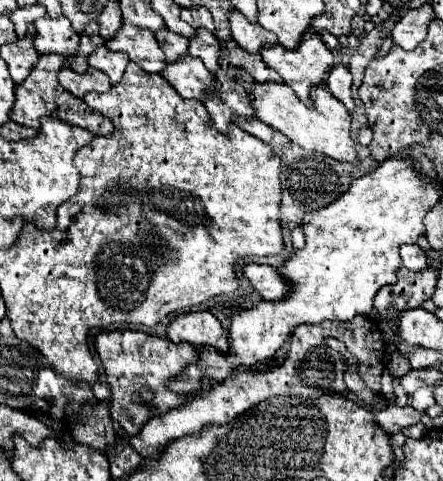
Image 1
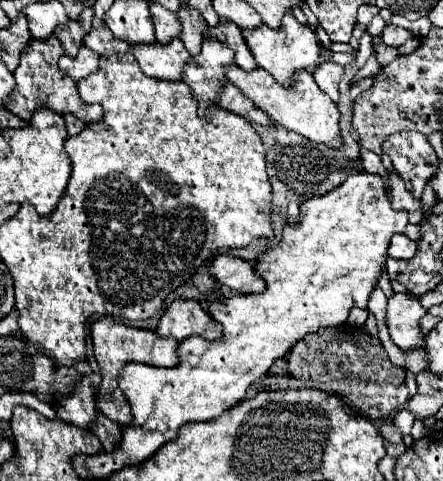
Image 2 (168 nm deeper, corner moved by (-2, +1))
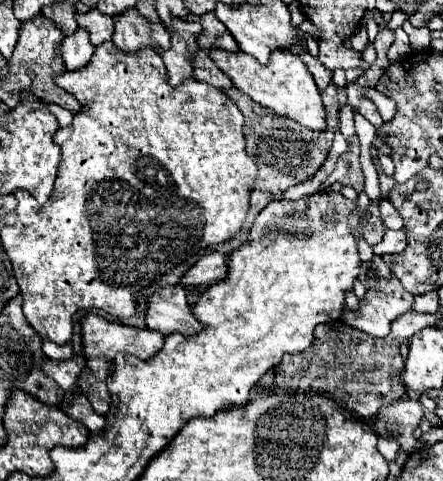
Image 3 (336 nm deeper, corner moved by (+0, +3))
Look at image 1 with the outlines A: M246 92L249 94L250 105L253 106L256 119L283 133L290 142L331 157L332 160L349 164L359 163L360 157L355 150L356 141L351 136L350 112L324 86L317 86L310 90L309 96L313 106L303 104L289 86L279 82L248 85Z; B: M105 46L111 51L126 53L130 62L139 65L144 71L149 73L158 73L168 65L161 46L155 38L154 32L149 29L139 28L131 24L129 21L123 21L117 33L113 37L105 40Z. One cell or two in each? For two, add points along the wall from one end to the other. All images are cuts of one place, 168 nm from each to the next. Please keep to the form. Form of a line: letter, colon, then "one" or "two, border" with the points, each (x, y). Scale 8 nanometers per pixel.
A: one
B: one

